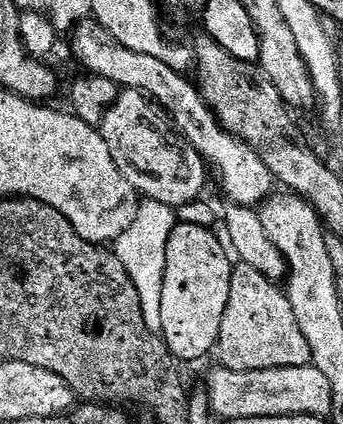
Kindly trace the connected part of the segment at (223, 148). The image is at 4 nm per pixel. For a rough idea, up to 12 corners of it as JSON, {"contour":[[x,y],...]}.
{"contour":[[93,18],[73,29],[87,73],[145,92],[210,163],[231,205],[275,191],[268,166],[160,58]]}

